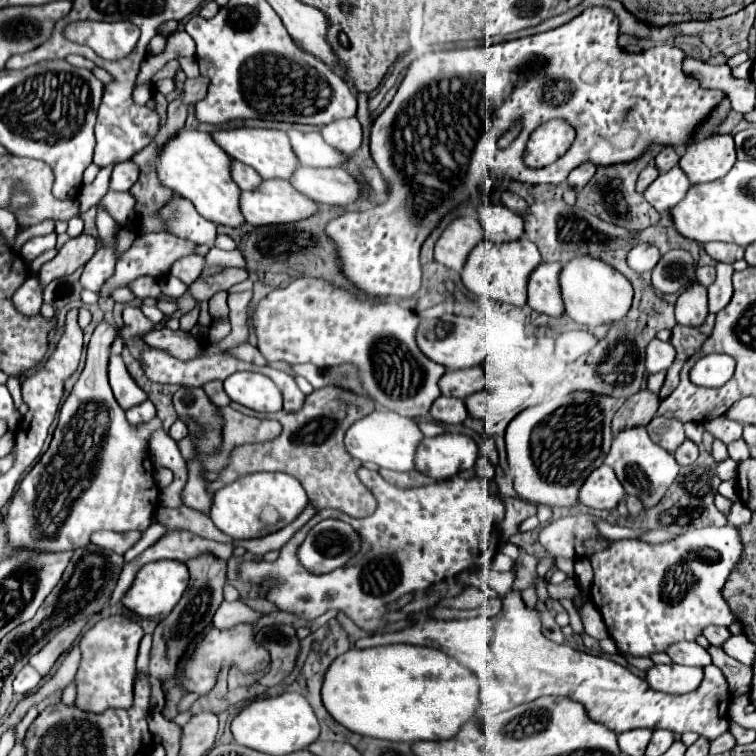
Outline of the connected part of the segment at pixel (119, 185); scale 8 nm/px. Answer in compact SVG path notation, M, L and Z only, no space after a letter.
M130 159L124 163L118 163L112 171L112 179L110 179L110 189L112 191L128 191L132 187L132 183L138 181L138 165Z

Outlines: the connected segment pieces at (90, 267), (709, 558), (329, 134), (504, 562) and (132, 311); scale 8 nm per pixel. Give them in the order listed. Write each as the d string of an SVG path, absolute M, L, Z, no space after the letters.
M116 241L110 245L100 245L82 271L80 277L82 287L90 291L98 291L100 285L112 275L114 265L116 265Z
M724 525L690 529L672 541L656 545L634 539L620 539L614 541L610 549L596 553L590 559L594 571L590 596L594 605L600 609L608 633L616 641L620 655L650 657L652 653L666 651L670 643L696 639L706 625L730 627L736 623L728 609L728 603L724 597L720 597L720 587L724 587L732 565L736 565L736 559L740 559L740 549L742 545L736 527Z
M356 117L332 121L330 125L322 127L320 133L332 147L336 147L348 155L352 155L362 143L362 127Z
M498 553L490 567L492 567L492 569L496 569L496 571L510 571L510 569L514 567L514 559L510 559L510 557L506 557L506 555Z
M126 305L126 309L124 309L124 327L122 327L122 337L124 339L142 337L152 329L154 329L154 323L144 317L140 307Z

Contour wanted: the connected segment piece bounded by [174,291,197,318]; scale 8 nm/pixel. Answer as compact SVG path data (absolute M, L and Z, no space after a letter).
M188 291L180 299L178 299L177 302L179 309L174 314L176 318L180 318L182 315L188 313L197 304L197 301L190 295Z

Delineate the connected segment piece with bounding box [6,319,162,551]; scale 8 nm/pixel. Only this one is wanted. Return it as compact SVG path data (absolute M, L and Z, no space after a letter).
M102 319L88 343L86 367L60 409L58 425L48 451L22 479L18 491L10 499L6 523L12 549L18 549L20 545L32 545L32 549L68 551L86 547L90 543L90 535L96 531L124 533L134 529L146 531L150 527L154 513L152 503L158 503L158 487L154 483L154 465L148 457L148 437L152 429L162 427L162 421L156 417L148 425L132 429L126 421L124 411L120 405L116 405L108 383L108 357L114 339L116 329L106 319Z

